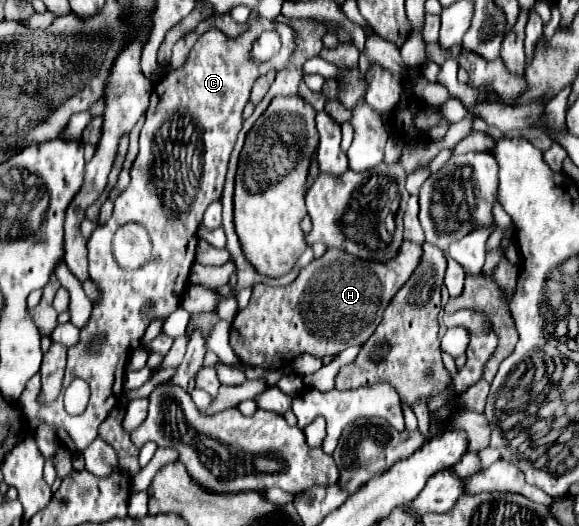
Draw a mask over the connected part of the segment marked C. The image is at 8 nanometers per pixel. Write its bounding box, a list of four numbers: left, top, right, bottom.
[16,16,296,452]

